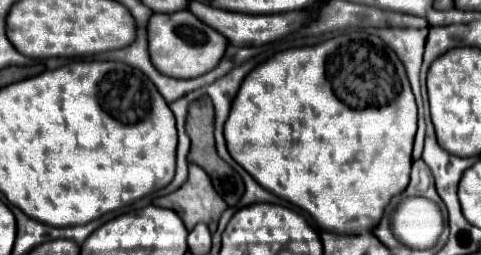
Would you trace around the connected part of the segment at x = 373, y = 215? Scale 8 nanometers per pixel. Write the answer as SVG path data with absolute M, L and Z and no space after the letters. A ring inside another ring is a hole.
M367 32L343 34L317 46L289 48L271 56L243 80L225 122L227 150L237 164L263 188L309 212L321 230L341 234L373 232L391 198L407 188L415 132L417 104L405 68L391 48Z

